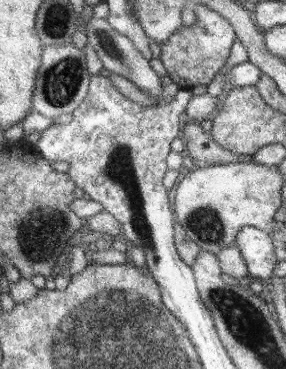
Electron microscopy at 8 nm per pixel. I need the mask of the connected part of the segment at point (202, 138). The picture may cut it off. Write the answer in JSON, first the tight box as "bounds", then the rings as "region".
{"bounds":[182,116,254,165],"region":[[[182,116],[185,151],[192,160],[203,160],[209,165],[237,162],[254,162],[251,154],[240,155],[221,148],[209,134],[202,131],[198,122]]]}

